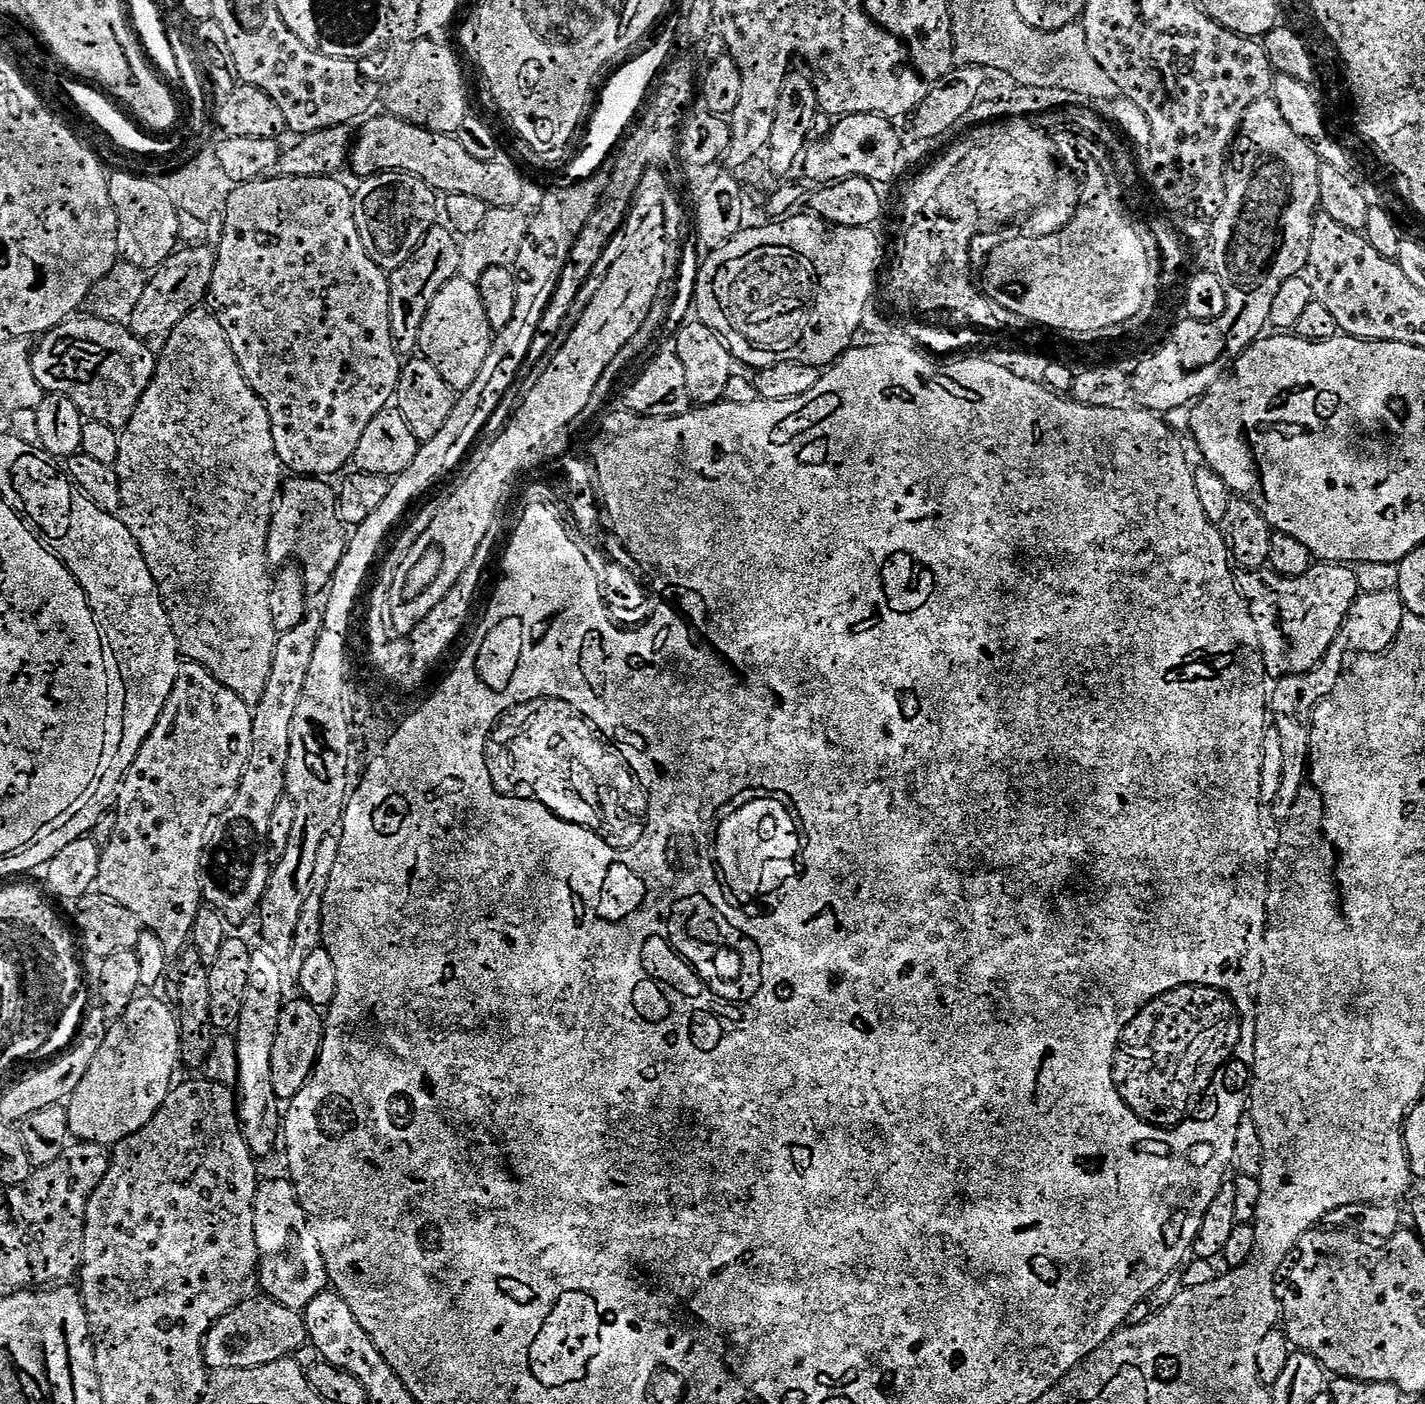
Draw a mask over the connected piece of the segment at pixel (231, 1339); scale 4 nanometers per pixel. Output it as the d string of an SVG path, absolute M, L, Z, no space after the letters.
M247 1297L239 1308L227 1312L208 1331L204 1340L204 1363L212 1368L257 1368L289 1357L307 1343L303 1315L297 1310L273 1304L267 1297Z

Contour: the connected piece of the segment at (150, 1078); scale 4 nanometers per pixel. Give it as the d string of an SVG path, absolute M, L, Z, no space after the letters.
M137 998L117 1020L111 1021L106 1040L90 1064L86 1076L76 1084L65 1111L69 1135L101 1148L112 1148L132 1136L160 1109L173 1091L172 1075L180 1064L180 1017L177 1009L160 1000Z

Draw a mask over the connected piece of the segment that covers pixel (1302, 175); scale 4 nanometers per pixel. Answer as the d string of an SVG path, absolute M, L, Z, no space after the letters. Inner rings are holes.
M1261 102L1253 105L1251 111L1245 117L1242 125L1243 138L1251 138L1252 142L1258 142L1266 152L1278 152L1278 160L1282 160L1290 172L1294 172L1294 202L1288 214L1290 226L1288 236L1280 254L1280 262L1276 268L1276 278L1287 285L1295 281L1308 267L1308 255L1312 245L1312 229L1318 219L1320 207L1320 195L1318 194L1318 174L1321 161L1318 154L1300 135L1290 126L1290 122L1284 120L1280 105L1276 102ZM1293 272L1293 274L1290 274Z

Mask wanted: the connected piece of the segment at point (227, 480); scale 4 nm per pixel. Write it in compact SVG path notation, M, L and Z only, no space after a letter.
M197 310L182 318L173 332L166 337L168 345L158 356L156 374L152 383L140 397L136 411L132 413L119 437L119 452L114 463L116 473L122 486L122 521L126 530L134 534L142 554L146 558L146 566L150 566L150 574L158 586L160 595L168 596L170 610L168 617L180 644L180 651L193 664L201 664L223 688L229 688L238 694L250 706L258 704L266 690L270 678L272 660L277 648L277 632L271 617L271 592L273 577L268 577L270 563L268 560L268 530L273 520L274 509L281 495L280 472L282 465L272 437L272 423L268 417L266 406L248 385L238 362L234 358L234 350L218 322L218 318L208 310Z

